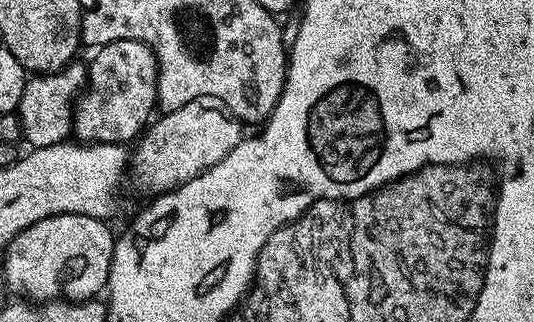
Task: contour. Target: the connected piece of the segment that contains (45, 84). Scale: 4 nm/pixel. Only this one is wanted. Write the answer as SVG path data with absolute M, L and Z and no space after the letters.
M80 60L63 66L57 74L37 74L29 77L24 84L22 100L18 107L18 117L23 141L29 147L53 146L69 141L73 133L72 116L74 103L88 85L88 68Z

